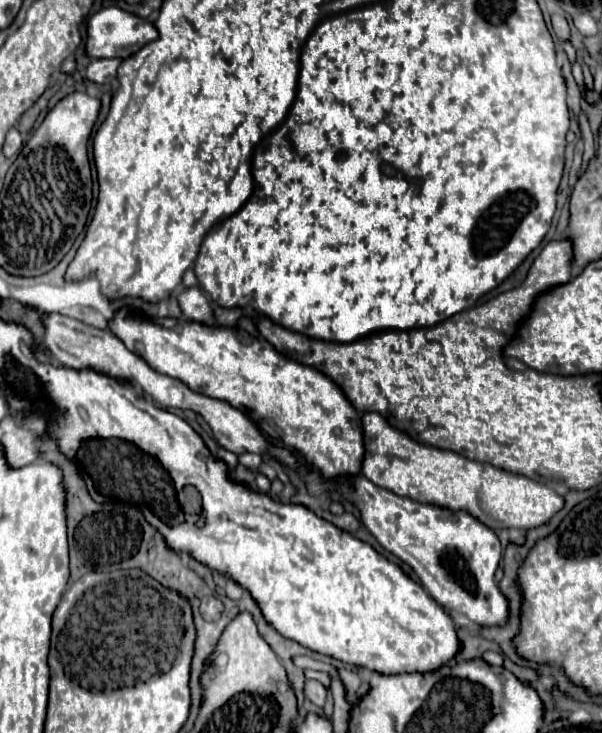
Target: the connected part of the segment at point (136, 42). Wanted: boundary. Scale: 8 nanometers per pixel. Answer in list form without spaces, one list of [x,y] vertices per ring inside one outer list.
[[[106,7],[102,11],[98,11],[96,15],[90,17],[88,23],[88,45],[86,51],[90,57],[94,59],[104,59],[104,57],[120,57],[126,59],[130,55],[134,55],[136,51],[140,51],[140,47],[144,47],[146,43],[158,39],[158,31],[154,27],[154,23],[140,19],[120,7]]]

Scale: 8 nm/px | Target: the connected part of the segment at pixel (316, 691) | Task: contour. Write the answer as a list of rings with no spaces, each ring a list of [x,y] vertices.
[[[306,679],[304,683],[304,695],[318,707],[324,707],[324,699],[326,699],[326,687],[320,681],[314,679]]]

